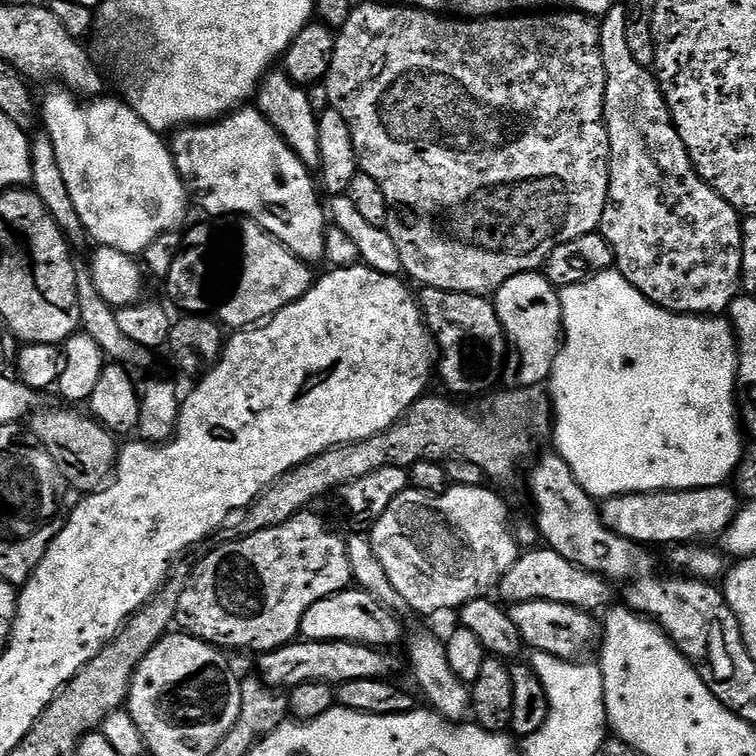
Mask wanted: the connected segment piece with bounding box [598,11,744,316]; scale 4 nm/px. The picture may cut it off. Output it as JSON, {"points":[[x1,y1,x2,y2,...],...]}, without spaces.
{"points":[[610,11,599,21,600,49,602,50,602,62,606,70,606,94,604,95,604,125,608,128,608,141,610,142,610,154,608,155,608,197,606,198,606,210,602,214,602,222,599,233,606,238,606,242,612,251,615,271,620,272,642,293,647,300,654,302,660,308,668,312,679,312,689,316,707,316,709,314,727,313,728,307,736,299,742,288,742,223,741,213,726,198,722,198,714,191,705,180,696,172,692,165,690,154,674,126,672,116,668,113,668,103,664,101,664,91,660,89,655,75,649,69,638,66,630,55,630,46,623,39,618,44,618,16,615,11]]}

